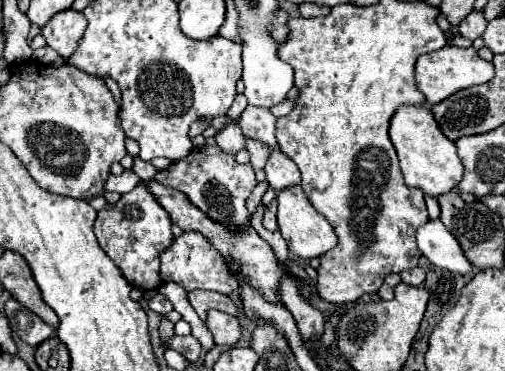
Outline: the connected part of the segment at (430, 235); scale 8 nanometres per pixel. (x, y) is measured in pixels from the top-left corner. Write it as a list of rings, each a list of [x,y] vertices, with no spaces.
[[[429,220],[417,230],[417,244],[423,256],[449,272],[459,272],[463,276],[469,276],[473,272],[471,262],[463,256],[463,250],[459,242],[453,238],[453,234],[443,226],[443,222]]]

